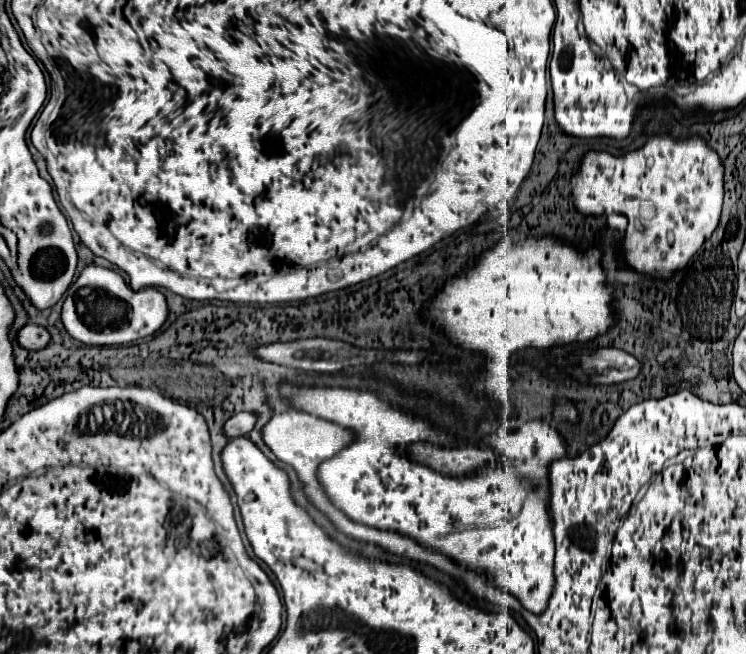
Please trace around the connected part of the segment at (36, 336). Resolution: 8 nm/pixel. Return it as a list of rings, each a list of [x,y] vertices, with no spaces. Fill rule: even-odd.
[[[26,324],[18,330],[18,336],[16,336],[18,344],[26,350],[40,350],[44,348],[48,342],[50,342],[50,334],[46,332],[46,328],[42,326],[36,326],[36,324]]]

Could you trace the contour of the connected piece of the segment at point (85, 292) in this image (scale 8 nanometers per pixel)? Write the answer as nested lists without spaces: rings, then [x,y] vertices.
[[[86,266],[76,282],[72,282],[64,296],[62,324],[66,332],[90,346],[114,346],[130,344],[154,334],[168,316],[166,298],[156,288],[132,290],[124,278],[102,266]]]

